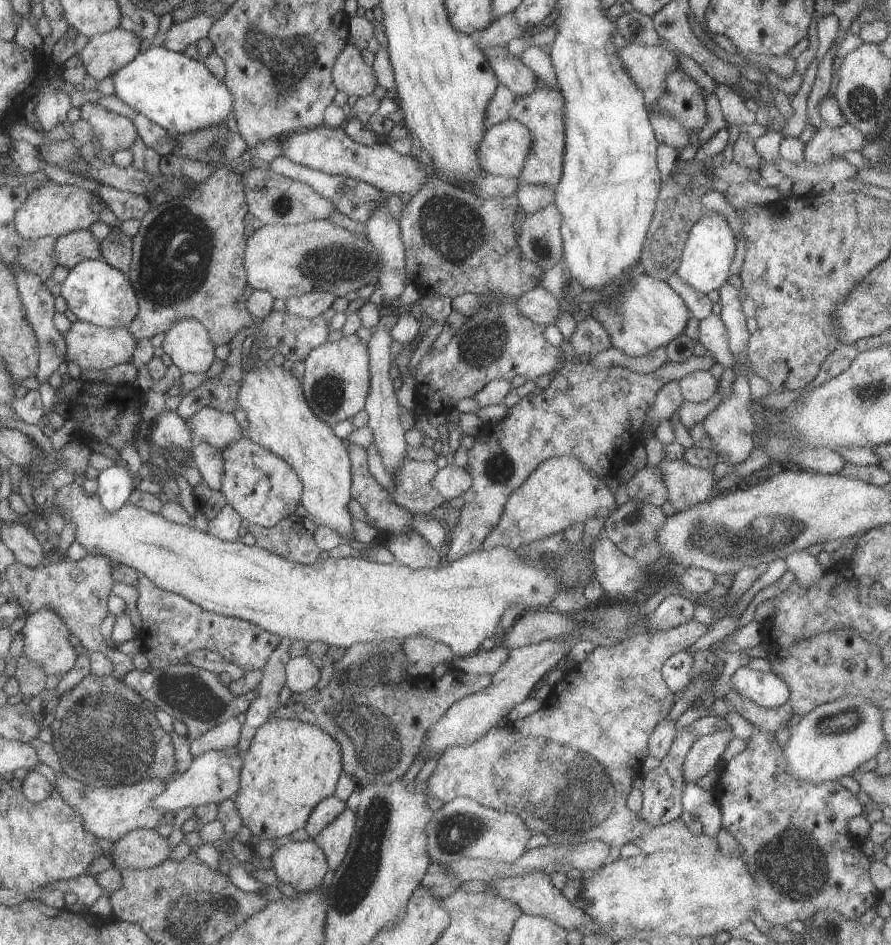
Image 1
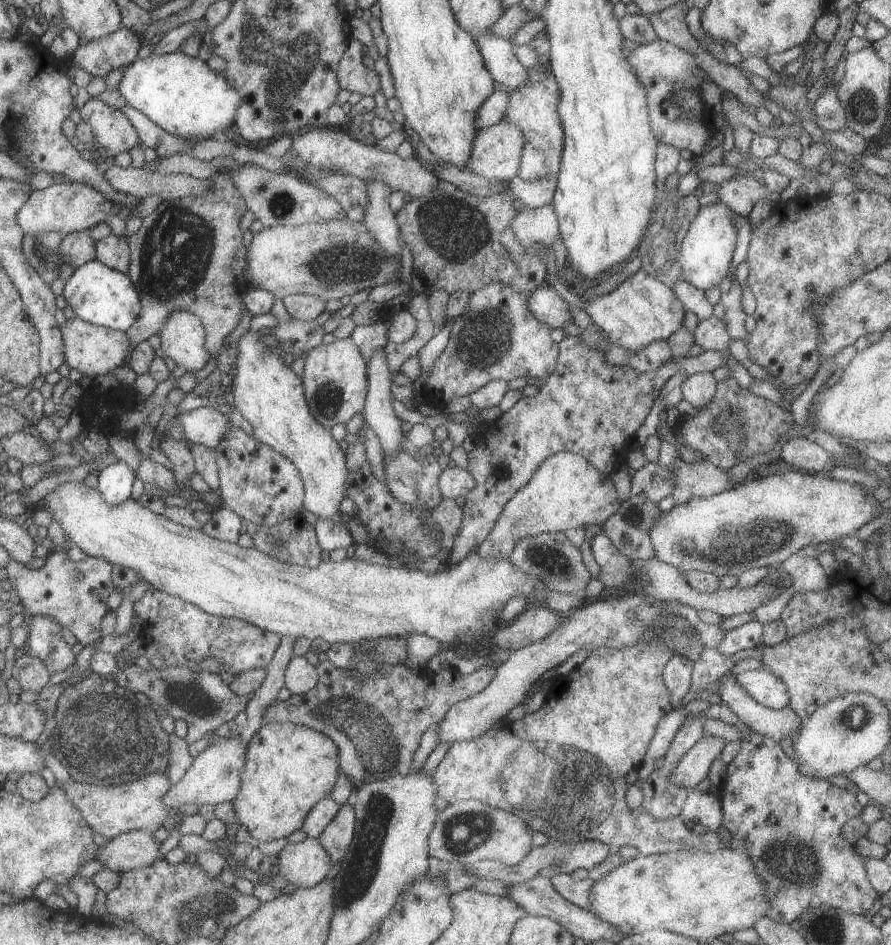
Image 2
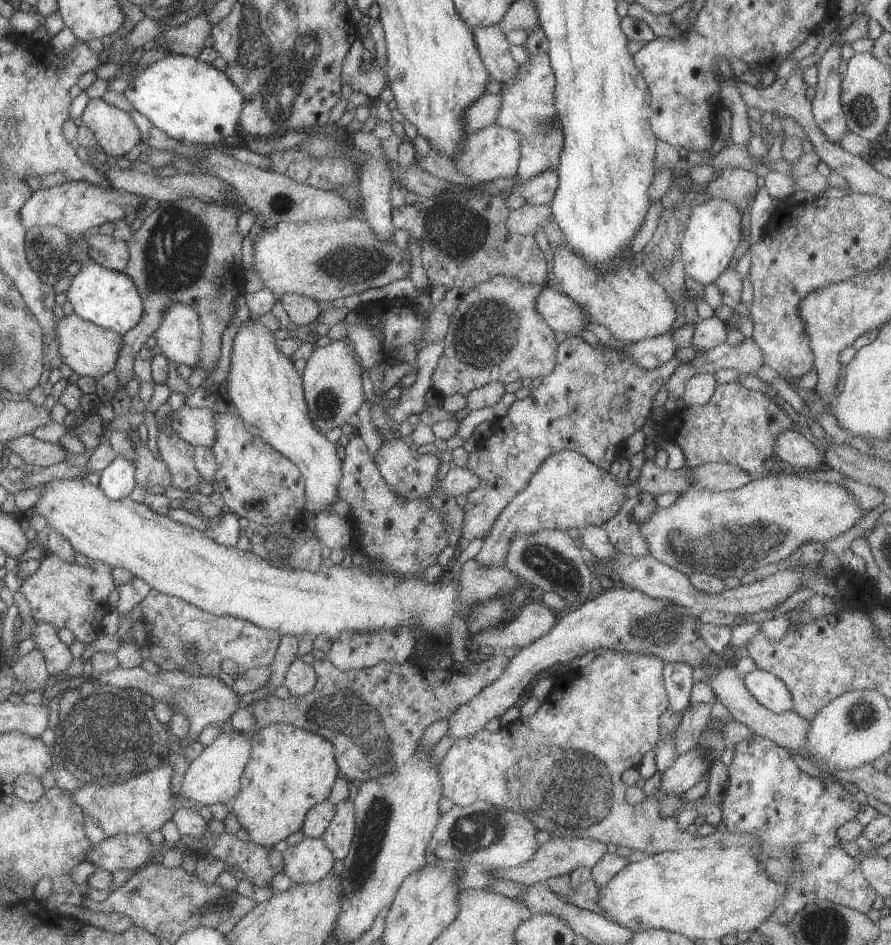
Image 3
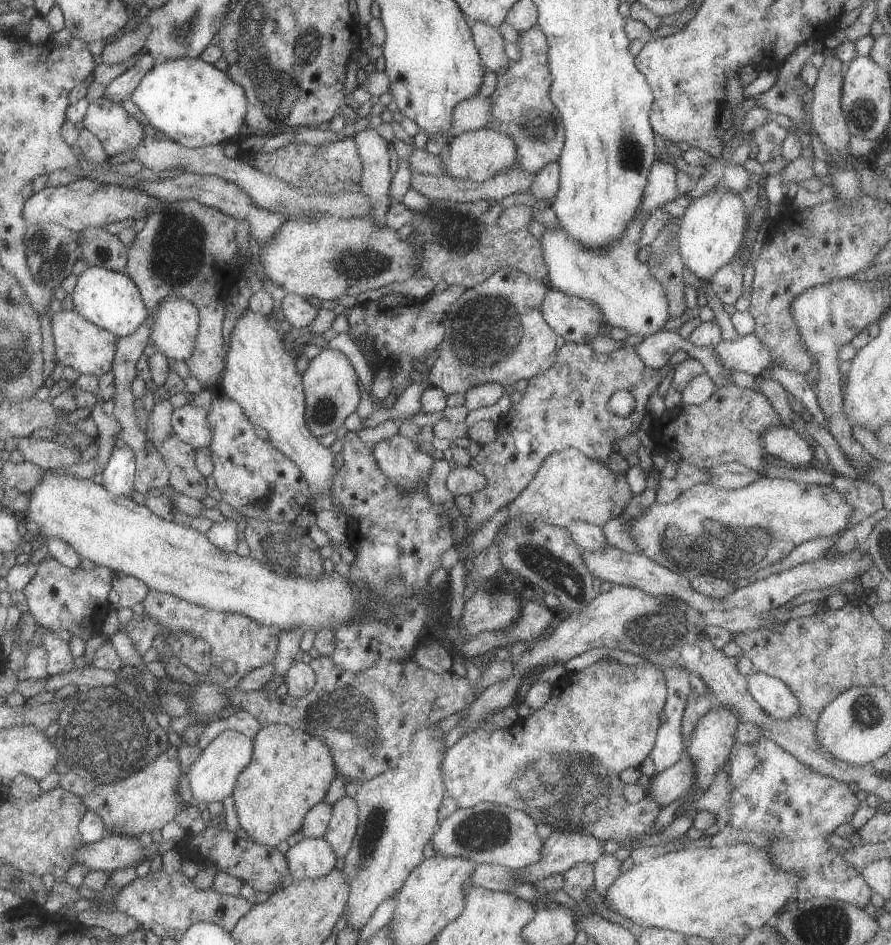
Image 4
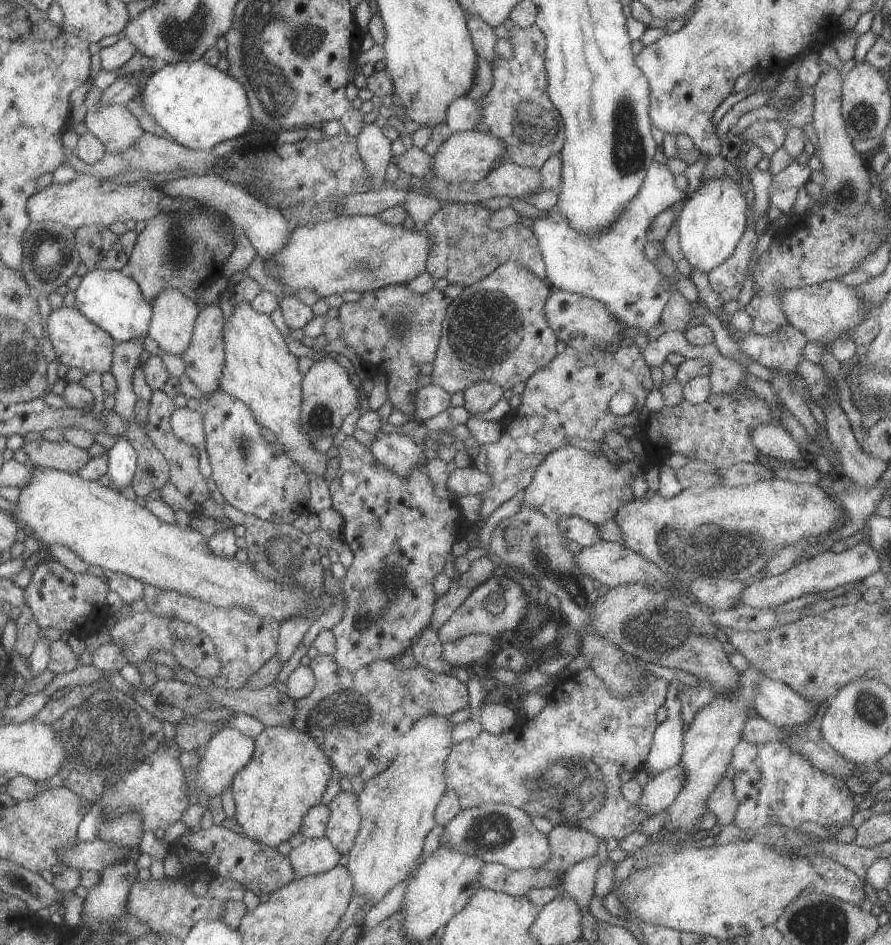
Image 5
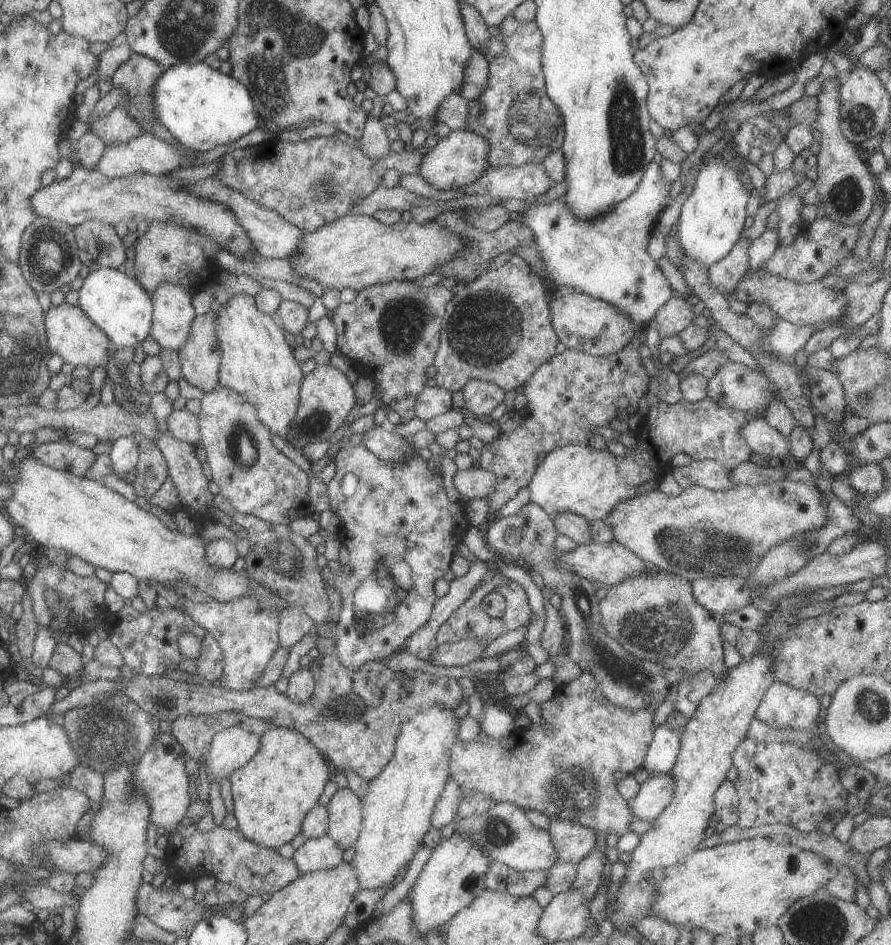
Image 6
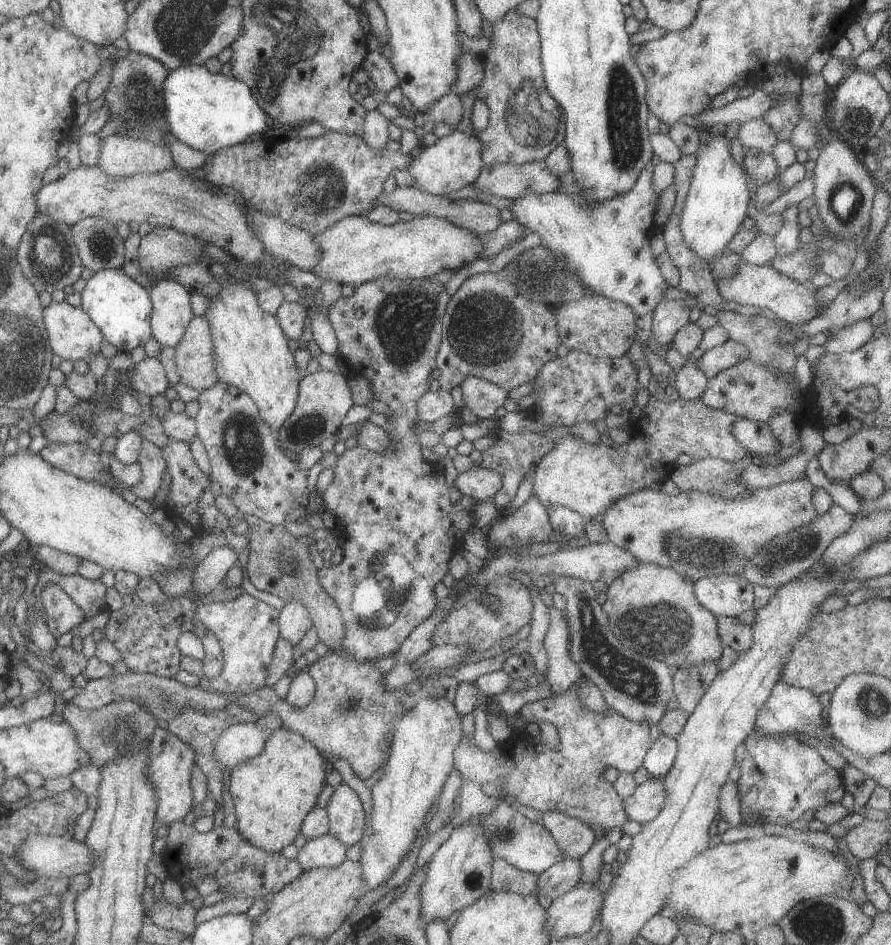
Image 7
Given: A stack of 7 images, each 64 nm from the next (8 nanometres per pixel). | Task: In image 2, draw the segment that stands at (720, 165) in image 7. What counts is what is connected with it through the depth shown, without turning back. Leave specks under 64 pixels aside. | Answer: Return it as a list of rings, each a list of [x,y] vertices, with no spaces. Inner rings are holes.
[[[722,202],[702,207],[694,218],[681,244],[681,280],[706,292],[719,287],[722,280],[733,272],[732,258],[737,245],[737,230],[733,219],[736,214]]]

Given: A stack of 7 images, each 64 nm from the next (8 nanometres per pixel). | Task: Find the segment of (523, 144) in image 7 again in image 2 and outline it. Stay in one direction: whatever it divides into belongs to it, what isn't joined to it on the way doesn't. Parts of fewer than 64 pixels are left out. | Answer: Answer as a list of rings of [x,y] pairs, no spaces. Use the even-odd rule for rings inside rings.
[[[543,31],[529,44],[536,48],[543,66],[528,69],[526,84],[516,91],[508,92],[508,111],[506,117],[502,120],[513,123],[525,135],[525,146],[519,170],[519,178],[525,182],[558,176],[565,142],[564,130],[558,111],[560,105],[559,87],[549,66],[550,40]]]

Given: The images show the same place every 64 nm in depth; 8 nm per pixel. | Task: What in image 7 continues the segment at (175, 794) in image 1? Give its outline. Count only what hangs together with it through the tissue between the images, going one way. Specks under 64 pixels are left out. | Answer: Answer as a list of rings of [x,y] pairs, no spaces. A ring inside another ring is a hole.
[[[256,721],[238,723],[222,732],[214,748],[214,756],[222,768],[232,768],[242,765],[246,760],[258,756],[272,730],[260,728]]]

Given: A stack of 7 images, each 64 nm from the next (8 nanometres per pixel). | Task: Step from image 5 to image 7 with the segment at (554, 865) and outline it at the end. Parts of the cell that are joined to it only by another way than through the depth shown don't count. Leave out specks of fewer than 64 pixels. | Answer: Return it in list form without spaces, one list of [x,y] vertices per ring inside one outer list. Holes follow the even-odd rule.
[[[562,812],[543,813],[541,823],[551,832],[554,840],[558,842],[560,850],[566,854],[568,859],[581,859],[597,840],[593,827]]]

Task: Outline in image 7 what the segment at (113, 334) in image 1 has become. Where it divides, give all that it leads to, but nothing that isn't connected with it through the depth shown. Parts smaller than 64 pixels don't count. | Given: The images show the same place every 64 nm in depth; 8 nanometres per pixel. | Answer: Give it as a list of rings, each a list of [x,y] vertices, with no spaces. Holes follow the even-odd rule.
[[[52,301],[48,306],[43,307],[43,318],[49,345],[53,352],[64,360],[72,360],[72,362],[84,360],[88,363],[93,356],[103,351],[101,348],[107,340],[81,306],[74,307],[66,301]]]

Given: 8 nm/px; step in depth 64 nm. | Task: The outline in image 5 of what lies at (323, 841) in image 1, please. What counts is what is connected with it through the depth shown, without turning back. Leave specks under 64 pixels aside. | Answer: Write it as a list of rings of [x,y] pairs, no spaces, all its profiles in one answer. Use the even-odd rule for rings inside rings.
[[[341,790],[330,802],[329,807],[331,815],[326,837],[336,846],[340,854],[348,854],[361,827],[358,795],[352,791]]]

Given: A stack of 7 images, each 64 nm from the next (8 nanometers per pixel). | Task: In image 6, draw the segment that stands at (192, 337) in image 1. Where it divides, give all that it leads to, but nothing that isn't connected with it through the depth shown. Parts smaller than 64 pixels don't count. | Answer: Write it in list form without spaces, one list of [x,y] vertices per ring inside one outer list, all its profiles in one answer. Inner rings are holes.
[[[160,284],[151,294],[153,300],[153,320],[150,335],[162,349],[180,350],[189,340],[194,318],[197,316],[192,306],[192,295],[182,286]]]

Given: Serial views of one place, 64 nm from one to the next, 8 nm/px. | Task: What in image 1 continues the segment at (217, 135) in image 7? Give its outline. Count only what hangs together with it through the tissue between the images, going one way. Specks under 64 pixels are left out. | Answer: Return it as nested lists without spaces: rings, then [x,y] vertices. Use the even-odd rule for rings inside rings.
[[[155,45],[146,52],[140,52],[130,64],[118,68],[112,75],[114,80],[115,95],[120,97],[128,106],[136,112],[144,114],[148,120],[152,120],[168,130],[171,135],[188,134],[202,128],[212,128],[225,124],[228,116],[233,113],[234,96],[222,79],[216,78],[206,68],[201,60],[190,58],[185,52],[177,53]]]

